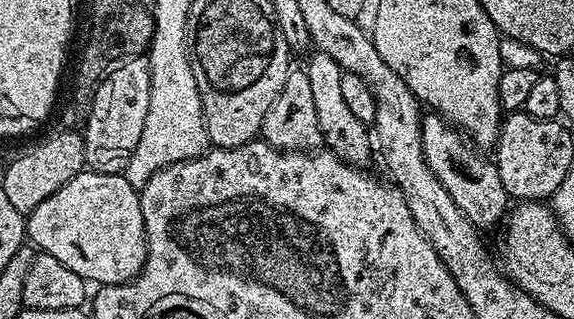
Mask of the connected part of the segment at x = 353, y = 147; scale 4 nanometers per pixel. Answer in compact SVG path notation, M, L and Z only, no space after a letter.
M319 51L313 52L308 59L306 72L310 79L310 91L314 95L314 108L315 114L318 115L321 142L326 146L327 152L333 153L335 157L342 159L348 165L364 167L364 164L374 157L374 141L370 136L369 126L364 121L355 118L346 104L346 99L342 95L344 73L340 65L334 63L330 55Z

